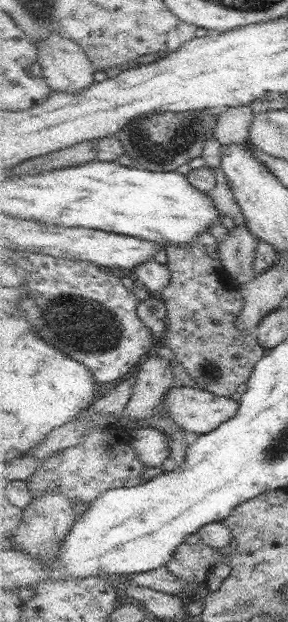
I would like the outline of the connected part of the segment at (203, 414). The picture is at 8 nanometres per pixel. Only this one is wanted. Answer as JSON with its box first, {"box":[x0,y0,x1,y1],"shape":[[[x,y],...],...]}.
{"box":[165,386,242,435],"shape":[[[175,386],[165,400],[167,416],[171,416],[183,430],[199,435],[216,431],[234,419],[242,404],[233,397],[188,386]]]}

